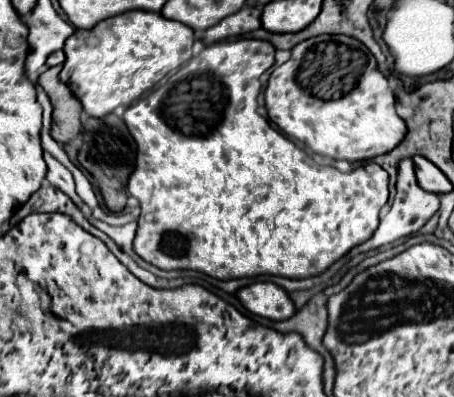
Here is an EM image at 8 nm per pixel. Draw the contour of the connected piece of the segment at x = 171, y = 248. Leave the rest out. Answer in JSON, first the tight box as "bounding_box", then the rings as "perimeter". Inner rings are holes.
{"bounding_box":[123,40,389,280],"perimeter":[[[229,40],[205,46],[195,58],[191,58],[181,70],[169,76],[155,92],[147,98],[141,98],[133,106],[127,108],[123,120],[127,128],[131,128],[131,136],[137,142],[137,162],[135,170],[129,176],[127,192],[135,196],[141,204],[139,228],[133,242],[133,250],[145,262],[161,268],[161,270],[197,270],[217,280],[231,280],[231,278],[255,278],[255,276],[285,276],[285,278],[309,278],[319,276],[325,272],[333,262],[345,256],[351,248],[369,240],[379,224],[379,212],[389,198],[387,190],[387,172],[377,164],[361,166],[349,174],[339,172],[333,166],[321,166],[311,156],[307,156],[301,148],[297,148],[289,138],[281,136],[273,130],[257,110],[259,110],[259,94],[261,94],[261,74],[275,64],[275,48],[267,40]]]}

